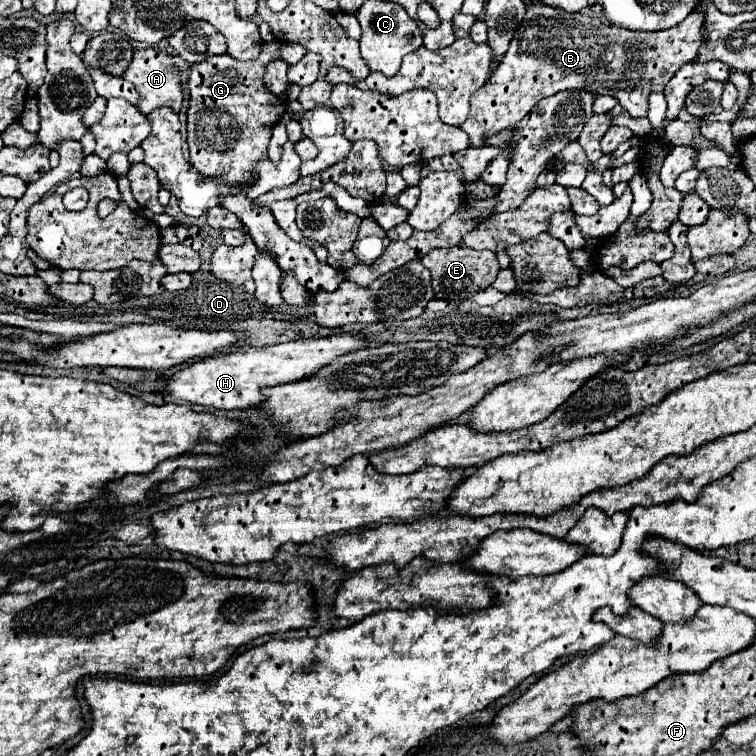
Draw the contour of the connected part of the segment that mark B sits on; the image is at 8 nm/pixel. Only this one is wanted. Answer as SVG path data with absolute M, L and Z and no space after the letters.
M528 3L520 31L494 69L490 81L470 97L472 109L460 127L470 135L472 147L482 147L484 135L514 127L540 99L564 89L586 89L596 95L612 95L632 117L646 117L648 95L652 91L664 91L674 73L698 55L702 25L702 11L692 11L676 27L644 33L606 25L590 15Z

